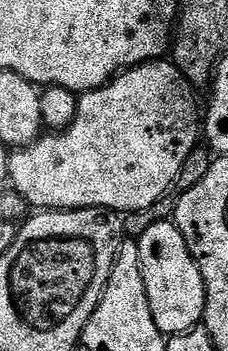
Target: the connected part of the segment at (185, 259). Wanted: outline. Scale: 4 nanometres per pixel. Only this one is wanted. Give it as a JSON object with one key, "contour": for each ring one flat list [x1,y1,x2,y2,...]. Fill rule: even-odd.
{"contour":[[175,220,159,221,154,223,154,227,146,227,138,240,146,299,150,299,150,315,154,315,158,331,165,335,189,333,204,320,206,291,202,271,190,255,190,247,186,247,182,231,178,231]]}

